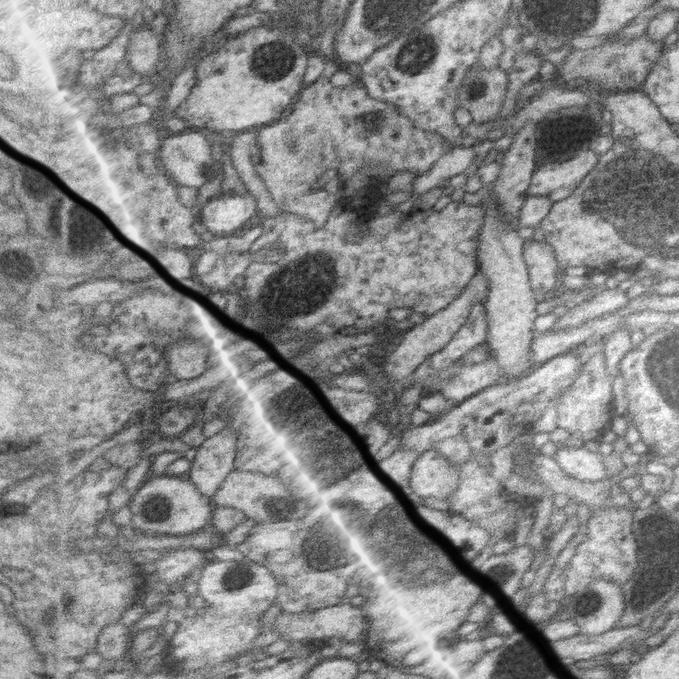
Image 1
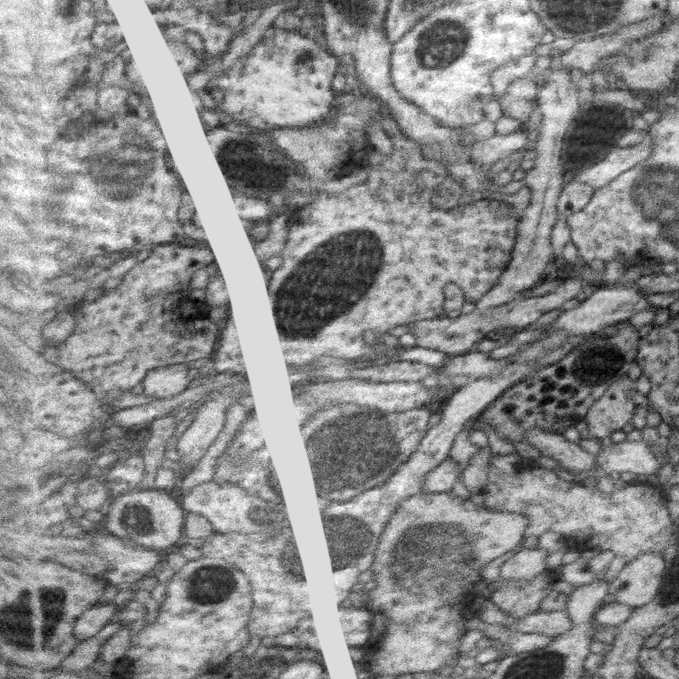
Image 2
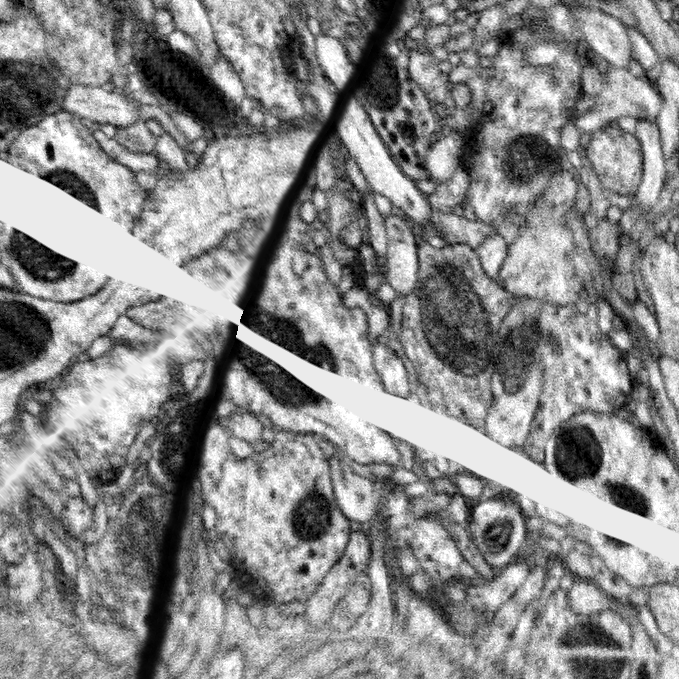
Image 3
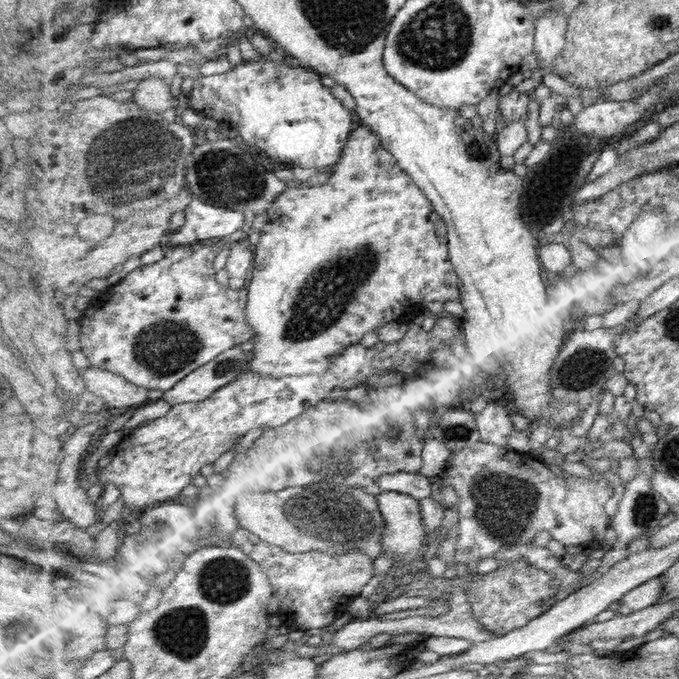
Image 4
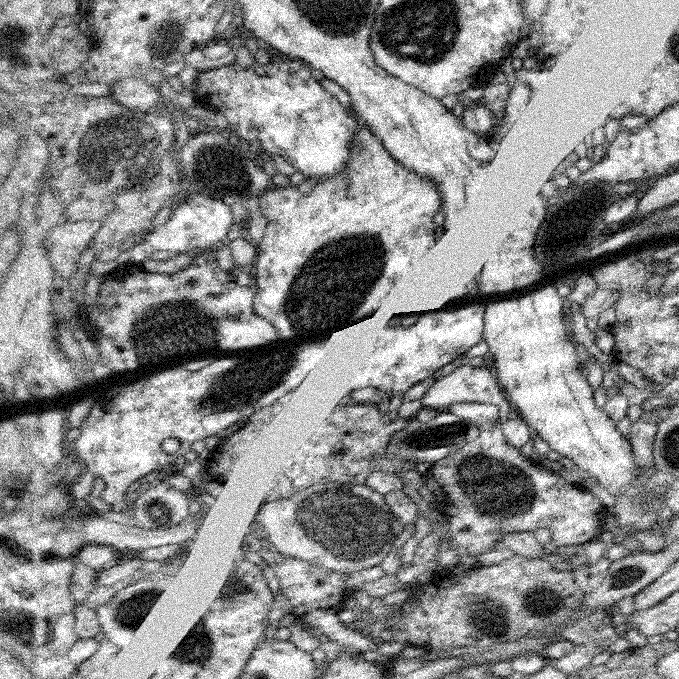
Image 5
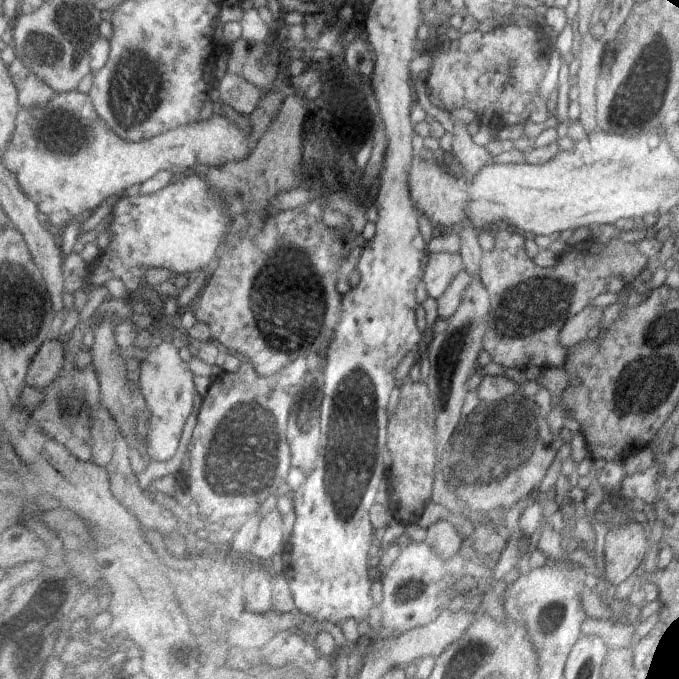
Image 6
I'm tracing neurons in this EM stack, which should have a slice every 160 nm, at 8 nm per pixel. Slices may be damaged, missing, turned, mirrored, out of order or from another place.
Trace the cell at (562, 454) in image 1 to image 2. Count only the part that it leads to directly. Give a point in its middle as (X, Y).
(626, 457)

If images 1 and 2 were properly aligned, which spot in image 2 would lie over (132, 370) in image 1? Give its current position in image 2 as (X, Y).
(99, 379)

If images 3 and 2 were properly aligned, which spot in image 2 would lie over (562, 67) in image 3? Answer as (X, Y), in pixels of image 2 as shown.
(615, 531)

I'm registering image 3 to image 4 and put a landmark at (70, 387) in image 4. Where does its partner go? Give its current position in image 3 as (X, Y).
(341, 612)

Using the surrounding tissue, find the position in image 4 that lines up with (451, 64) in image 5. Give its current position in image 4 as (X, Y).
(463, 70)

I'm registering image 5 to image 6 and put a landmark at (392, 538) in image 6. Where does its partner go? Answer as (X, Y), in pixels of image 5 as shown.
(189, 473)

